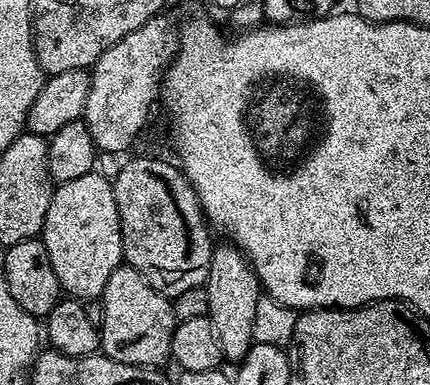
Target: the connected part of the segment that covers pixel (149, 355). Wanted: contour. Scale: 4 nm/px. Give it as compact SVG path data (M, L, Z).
M127 265L114 269L99 301L103 310L100 351L109 359L126 365L159 368L171 360L172 334L178 322L172 312L172 299L155 291L142 273Z

